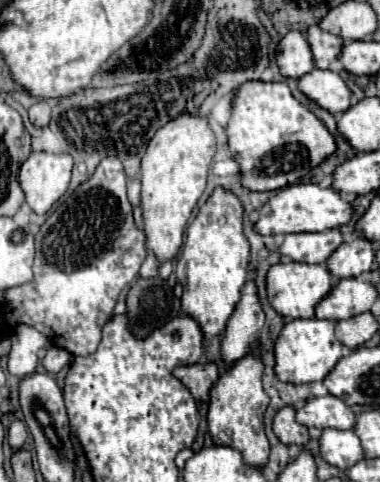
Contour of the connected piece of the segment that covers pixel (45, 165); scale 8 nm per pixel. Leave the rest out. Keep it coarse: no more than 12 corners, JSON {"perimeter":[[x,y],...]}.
{"perimeter":[[32,153],[20,187],[44,215],[66,193],[72,157]]}

